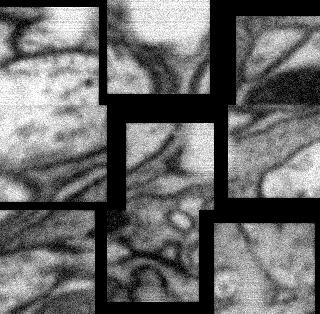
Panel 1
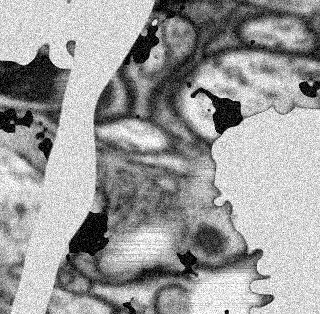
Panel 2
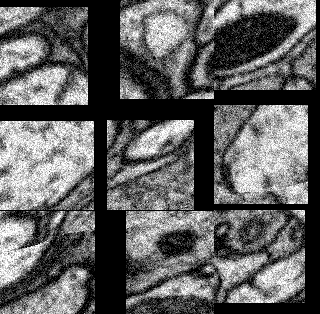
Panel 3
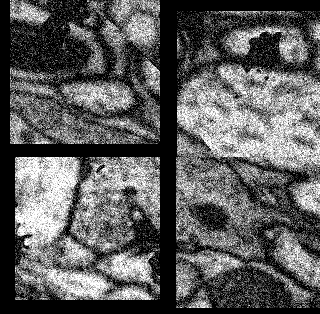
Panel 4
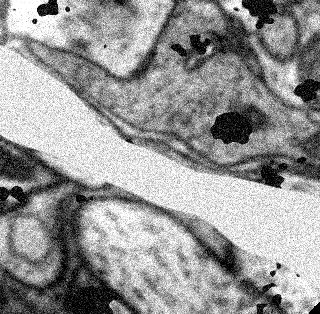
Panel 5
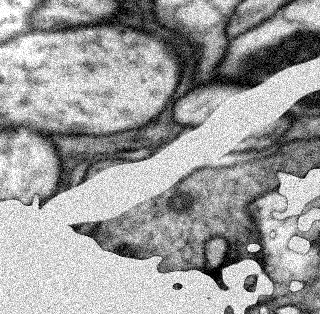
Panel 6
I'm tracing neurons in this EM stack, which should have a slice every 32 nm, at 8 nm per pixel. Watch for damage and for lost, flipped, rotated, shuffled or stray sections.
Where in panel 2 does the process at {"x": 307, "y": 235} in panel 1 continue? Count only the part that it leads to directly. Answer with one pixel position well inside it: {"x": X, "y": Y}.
{"x": 11, "y": 204}

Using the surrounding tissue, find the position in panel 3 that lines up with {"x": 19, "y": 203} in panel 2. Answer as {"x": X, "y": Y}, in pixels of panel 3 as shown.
{"x": 266, "y": 174}

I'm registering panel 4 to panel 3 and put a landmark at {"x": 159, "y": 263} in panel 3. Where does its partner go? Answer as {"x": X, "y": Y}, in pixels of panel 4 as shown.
{"x": 228, "y": 235}

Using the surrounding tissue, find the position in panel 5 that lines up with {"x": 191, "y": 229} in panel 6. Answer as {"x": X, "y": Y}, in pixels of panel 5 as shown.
{"x": 197, "y": 91}

